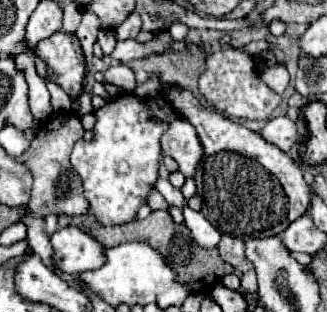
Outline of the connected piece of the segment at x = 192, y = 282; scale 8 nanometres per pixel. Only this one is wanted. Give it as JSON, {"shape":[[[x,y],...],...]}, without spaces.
{"shape":[[[153,210],[145,220],[135,220],[135,222],[129,222],[129,224],[111,226],[111,228],[99,226],[91,214],[83,214],[83,216],[59,216],[59,226],[61,228],[65,228],[65,226],[83,228],[83,232],[87,232],[89,236],[95,236],[95,240],[99,240],[99,244],[103,244],[105,248],[119,246],[119,244],[131,242],[131,240],[139,240],[139,242],[151,244],[151,248],[155,248],[167,260],[167,264],[171,264],[171,268],[175,268],[175,276],[179,276],[179,280],[183,280],[183,284],[187,284],[187,290],[195,292],[195,294],[209,292],[211,288],[215,288],[215,284],[225,274],[233,272],[233,266],[227,264],[225,260],[221,260],[217,248],[213,248],[213,250],[201,248],[197,242],[193,242],[193,236],[191,236],[189,228],[181,226],[181,224],[175,224],[169,212]]]}

